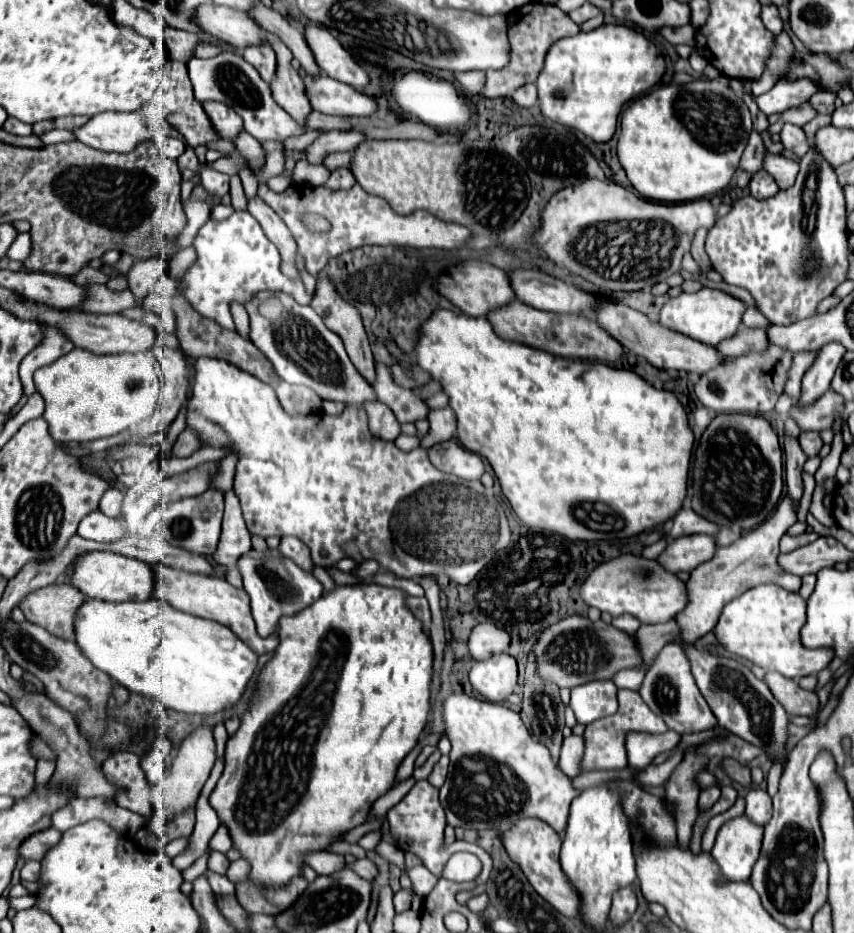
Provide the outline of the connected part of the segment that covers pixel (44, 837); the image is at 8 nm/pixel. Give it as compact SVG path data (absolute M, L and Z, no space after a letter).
M47 827L43 831L37 831L33 835L29 835L21 845L19 845L19 855L25 859L37 859L41 861L45 851L49 847L53 847L57 841L61 839L61 833L53 827Z

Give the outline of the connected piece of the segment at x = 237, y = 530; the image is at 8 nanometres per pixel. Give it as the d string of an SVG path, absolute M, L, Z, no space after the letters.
M231 491L225 493L225 517L223 517L223 531L217 545L217 551L213 553L215 563L233 567L239 555L243 555L247 549L251 549L251 537L247 531L247 525L241 515L239 499Z

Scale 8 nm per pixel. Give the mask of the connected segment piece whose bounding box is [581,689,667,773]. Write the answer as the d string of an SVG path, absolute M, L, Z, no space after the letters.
M619 691L619 711L611 717L603 717L585 727L585 753L581 759L581 771L609 771L609 769L623 769L627 763L625 753L625 733L627 731L643 731L643 733L665 733L667 727L659 715L655 715L639 697L637 691Z

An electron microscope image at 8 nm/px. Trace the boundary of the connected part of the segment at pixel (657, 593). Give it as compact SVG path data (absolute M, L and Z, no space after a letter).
M623 553L597 565L583 581L579 595L589 607L597 607L611 617L629 613L641 623L665 623L687 603L685 583L663 569L657 559L645 559L641 553Z

